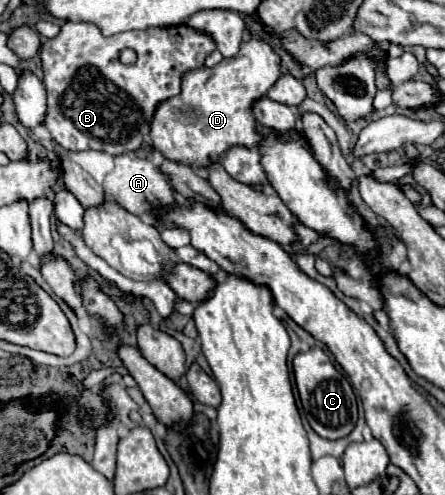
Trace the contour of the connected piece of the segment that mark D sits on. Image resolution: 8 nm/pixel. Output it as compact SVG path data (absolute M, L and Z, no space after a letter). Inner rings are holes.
M243 40L235 58L225 58L215 68L203 66L199 70L189 70L183 78L181 94L159 104L151 122L153 148L167 160L209 168L211 164L219 164L223 154L233 146L259 146L263 134L257 130L253 104L265 98L279 78L279 54L263 40Z

